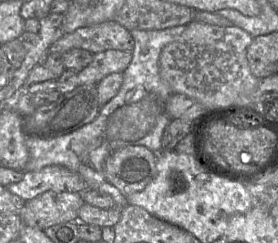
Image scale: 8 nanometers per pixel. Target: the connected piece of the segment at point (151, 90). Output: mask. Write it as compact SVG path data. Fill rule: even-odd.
M186 27L131 30L134 41L132 60L123 72L123 83L118 93L100 108L98 116L91 123L69 134L49 139L26 135L29 159L24 172L61 165L79 174L90 187L96 188L106 181L105 162L115 151L127 146L145 146L154 153L161 151L163 131L171 120L167 113L167 102L173 93L160 77L159 57L162 49L180 36Z

